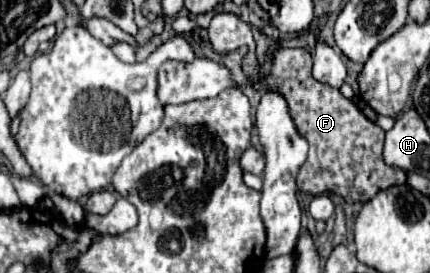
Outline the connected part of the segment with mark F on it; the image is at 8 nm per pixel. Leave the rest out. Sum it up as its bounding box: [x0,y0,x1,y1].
[253,47,407,203]

